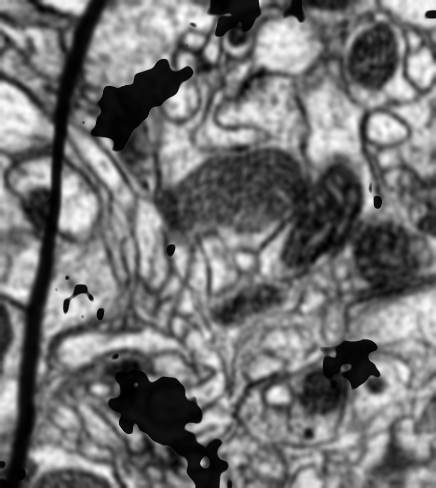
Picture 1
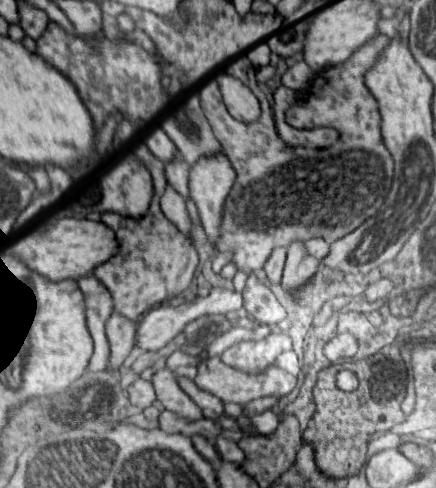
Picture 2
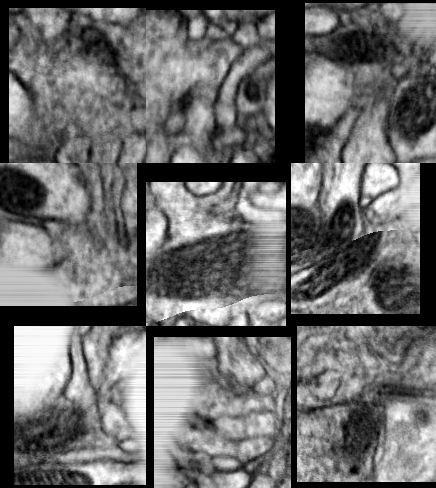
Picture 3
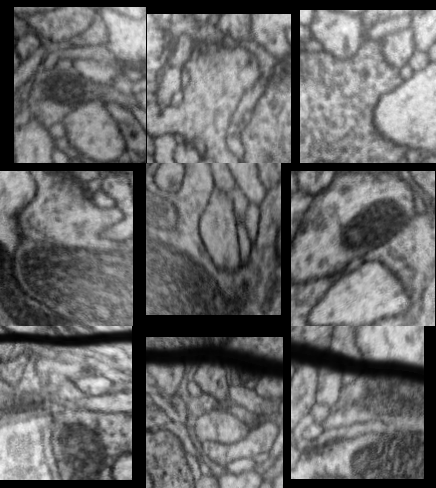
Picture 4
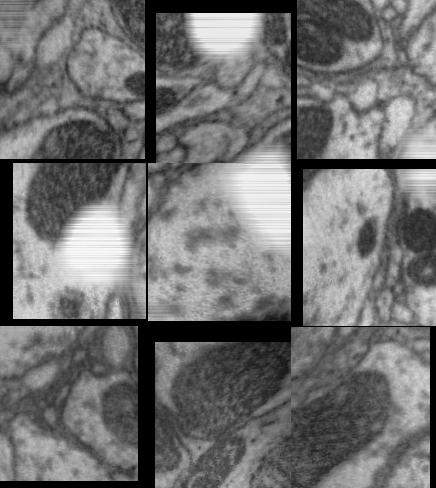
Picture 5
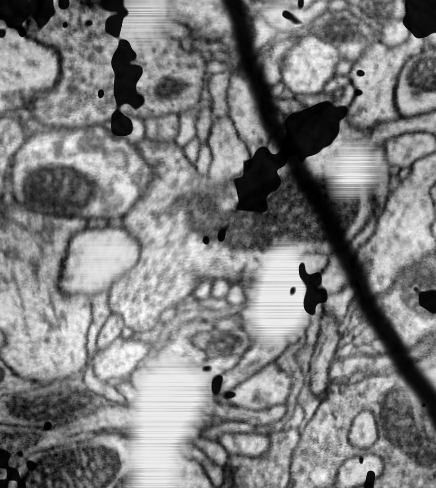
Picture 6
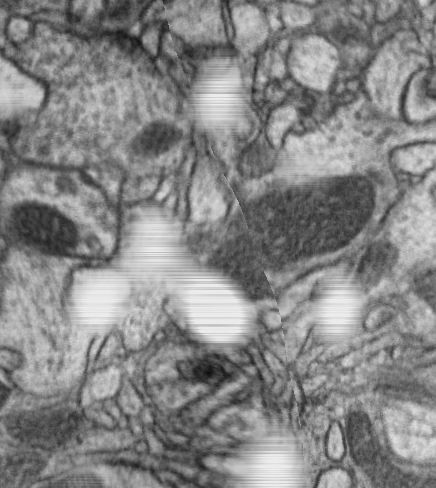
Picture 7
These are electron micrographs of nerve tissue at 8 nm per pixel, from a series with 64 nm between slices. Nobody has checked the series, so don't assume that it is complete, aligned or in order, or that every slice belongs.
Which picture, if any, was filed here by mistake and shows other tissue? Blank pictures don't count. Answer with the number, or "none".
5

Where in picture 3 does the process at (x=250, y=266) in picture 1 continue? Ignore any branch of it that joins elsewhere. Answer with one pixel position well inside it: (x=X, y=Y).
(x=272, y=310)

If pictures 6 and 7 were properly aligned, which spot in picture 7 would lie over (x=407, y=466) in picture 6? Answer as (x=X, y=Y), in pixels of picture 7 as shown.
(x=367, y=483)

